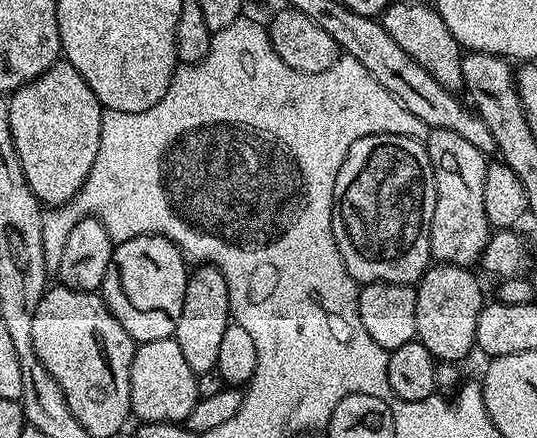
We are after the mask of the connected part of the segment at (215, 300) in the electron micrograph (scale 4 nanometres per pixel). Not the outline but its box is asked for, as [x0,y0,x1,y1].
[176,265,229,375]

